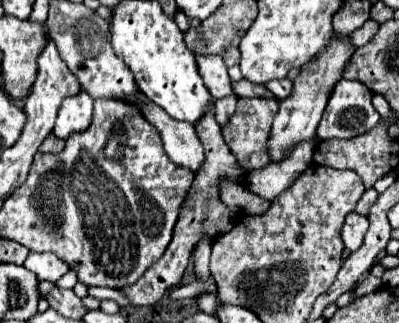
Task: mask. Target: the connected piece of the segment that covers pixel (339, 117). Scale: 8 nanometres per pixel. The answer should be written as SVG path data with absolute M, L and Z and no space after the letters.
M340 79L328 99L324 117L318 125L318 139L352 139L356 135L368 133L372 127L376 127L376 123L380 121L380 115L376 113L376 109L372 107L372 93L366 85L362 85L360 81L348 81L348 79Z

